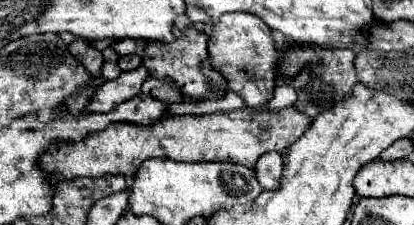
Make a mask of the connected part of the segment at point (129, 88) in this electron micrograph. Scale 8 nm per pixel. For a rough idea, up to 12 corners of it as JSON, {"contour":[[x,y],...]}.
{"contour":[[144,65],[106,81],[88,109],[116,109],[140,93],[148,71]]}

